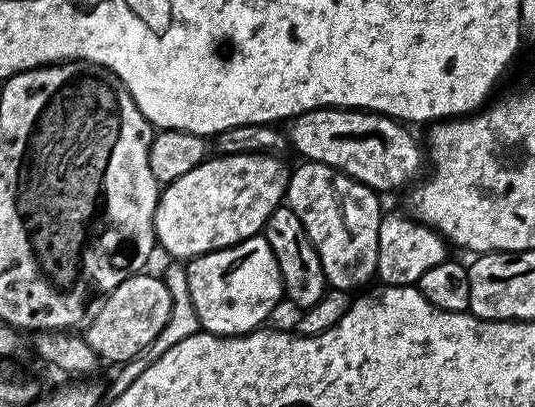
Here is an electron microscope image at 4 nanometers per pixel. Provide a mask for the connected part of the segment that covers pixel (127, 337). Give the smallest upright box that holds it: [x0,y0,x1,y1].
[84,271,172,363]

